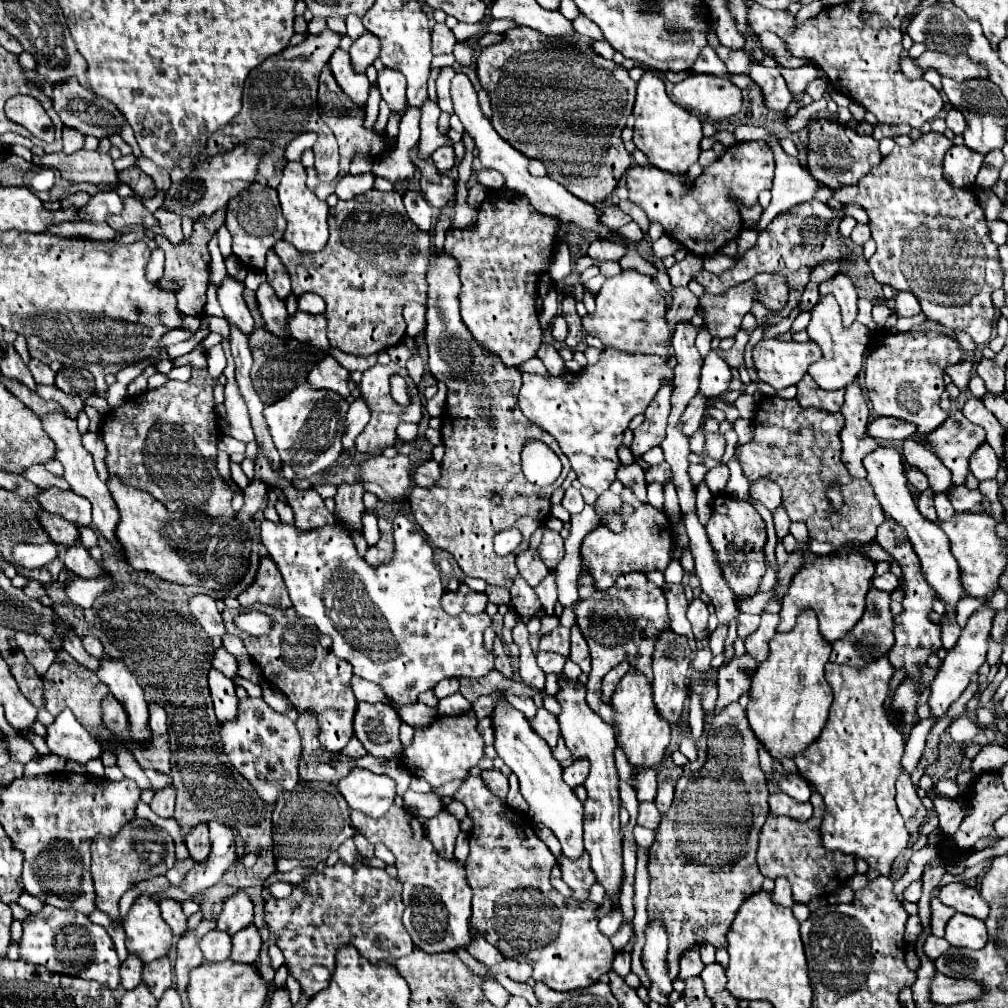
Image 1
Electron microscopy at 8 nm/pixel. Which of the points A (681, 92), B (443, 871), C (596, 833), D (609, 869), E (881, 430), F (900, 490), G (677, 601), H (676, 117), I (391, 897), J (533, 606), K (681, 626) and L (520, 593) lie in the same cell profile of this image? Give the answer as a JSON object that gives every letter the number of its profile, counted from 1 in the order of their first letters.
{"A":1,"B":2,"C":3,"D":3,"E":4,"F":5,"G":6,"H":7,"I":8,"J":9,"K":6,"L":9}

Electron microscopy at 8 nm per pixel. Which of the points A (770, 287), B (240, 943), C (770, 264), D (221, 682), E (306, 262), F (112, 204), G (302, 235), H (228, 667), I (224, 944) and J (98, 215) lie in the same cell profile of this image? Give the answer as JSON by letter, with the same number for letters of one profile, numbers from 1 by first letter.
{"A":1,"B":2,"C":3,"D":4,"E":5,"F":6,"G":7,"H":8,"I":9,"J":6}

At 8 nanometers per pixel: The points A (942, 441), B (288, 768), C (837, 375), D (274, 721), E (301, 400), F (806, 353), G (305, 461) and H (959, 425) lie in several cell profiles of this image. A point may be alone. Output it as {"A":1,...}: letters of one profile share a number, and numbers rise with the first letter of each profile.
{"A":1,"B":2,"C":3,"D":2,"E":4,"F":5,"G":4,"H":1}

